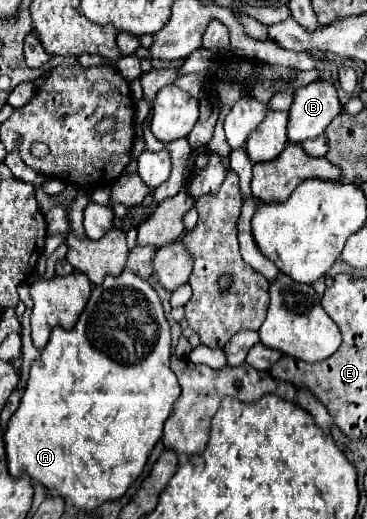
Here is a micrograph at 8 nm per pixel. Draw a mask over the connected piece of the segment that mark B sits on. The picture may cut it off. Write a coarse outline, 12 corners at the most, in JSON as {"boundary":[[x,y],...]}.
{"boundary":[[331,82],[301,86],[289,108],[289,142],[321,136],[341,102]]}

